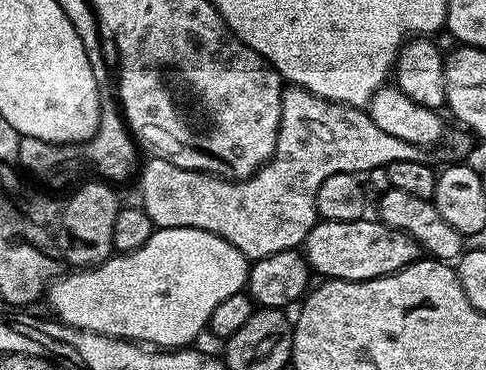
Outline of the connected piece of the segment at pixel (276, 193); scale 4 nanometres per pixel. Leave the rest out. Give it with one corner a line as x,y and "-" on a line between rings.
291,85
283,90
281,123
275,154
250,177
214,177
211,171
182,169
171,161
152,156
151,162
142,166
137,177
137,186
143,196
142,208
158,228
193,227
209,231
233,243
233,247
237,247
237,251
244,253
247,258
258,259
273,255
277,251
299,249
306,242
307,232
317,223
315,196
321,183
325,183
329,175
364,175
363,173
369,172
370,169
382,170
389,163
424,160
423,153
424,150
420,146
407,143
405,139
397,139
397,135
385,135
385,131
381,131
362,108
344,105
338,101
326,101
324,97
319,97
300,85

